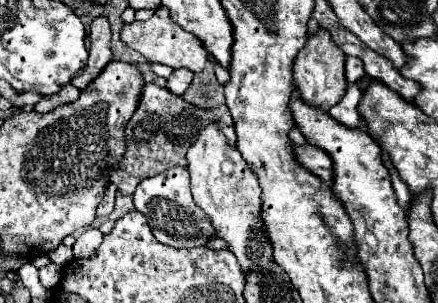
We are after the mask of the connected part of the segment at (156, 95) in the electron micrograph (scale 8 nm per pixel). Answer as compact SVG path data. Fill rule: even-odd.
M145 82L139 106L127 124L127 154L123 156L123 162L119 162L117 172L111 174L111 182L119 188L121 194L133 194L137 184L145 178L157 176L165 172L171 166L187 166L185 152L191 142L195 142L195 134L211 120L217 118L223 134L235 146L235 130L233 130L233 118L227 110L227 106L217 106L213 110L201 110L189 102L185 102L181 96L173 94L167 88L161 88L153 82Z

